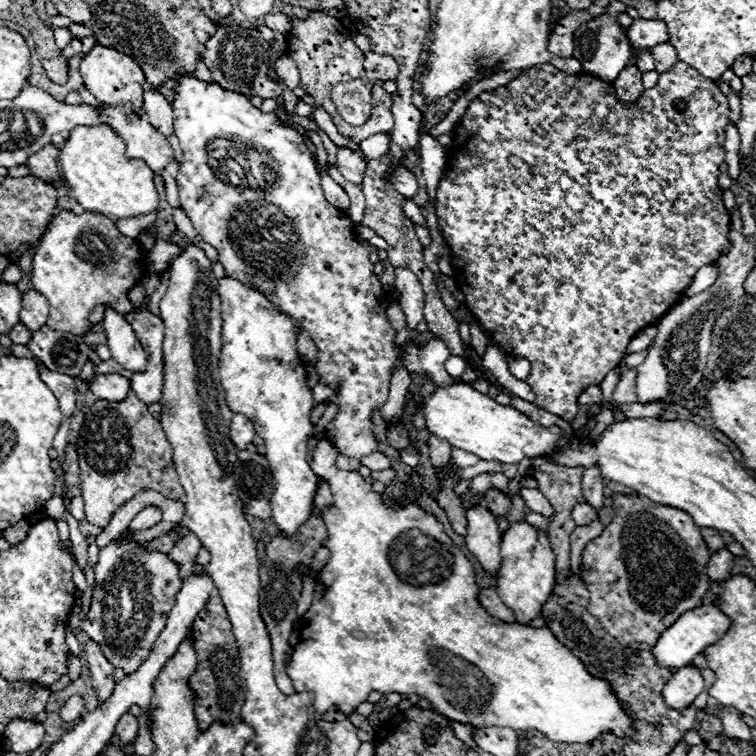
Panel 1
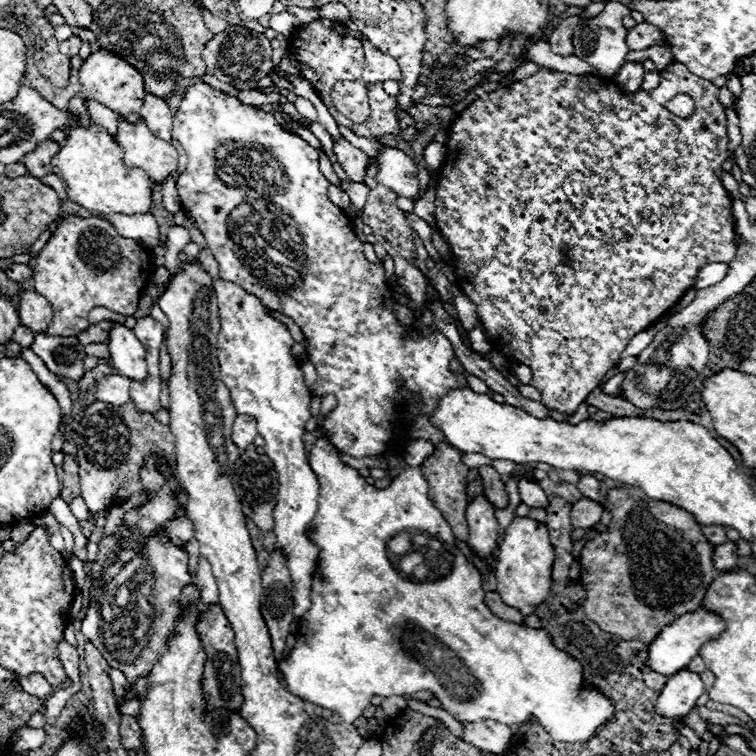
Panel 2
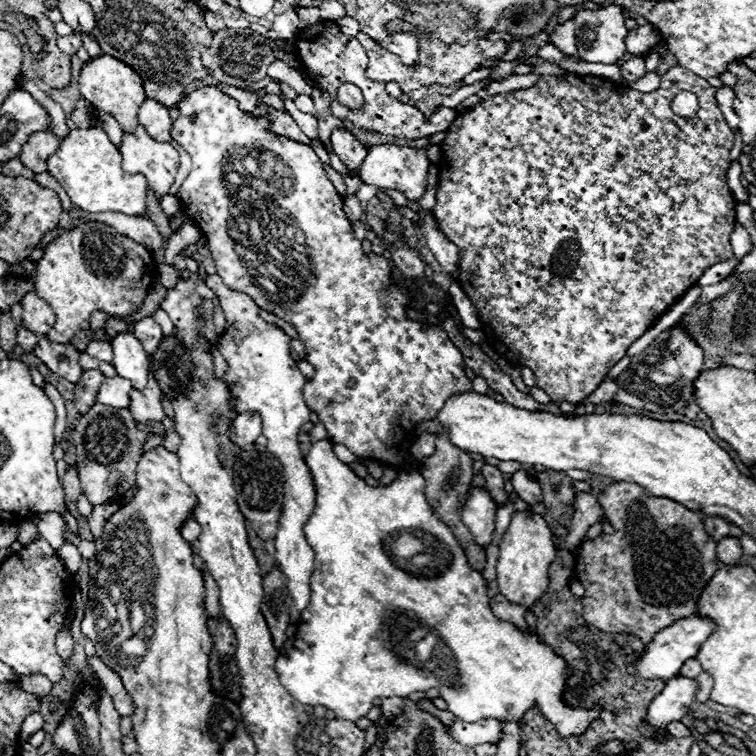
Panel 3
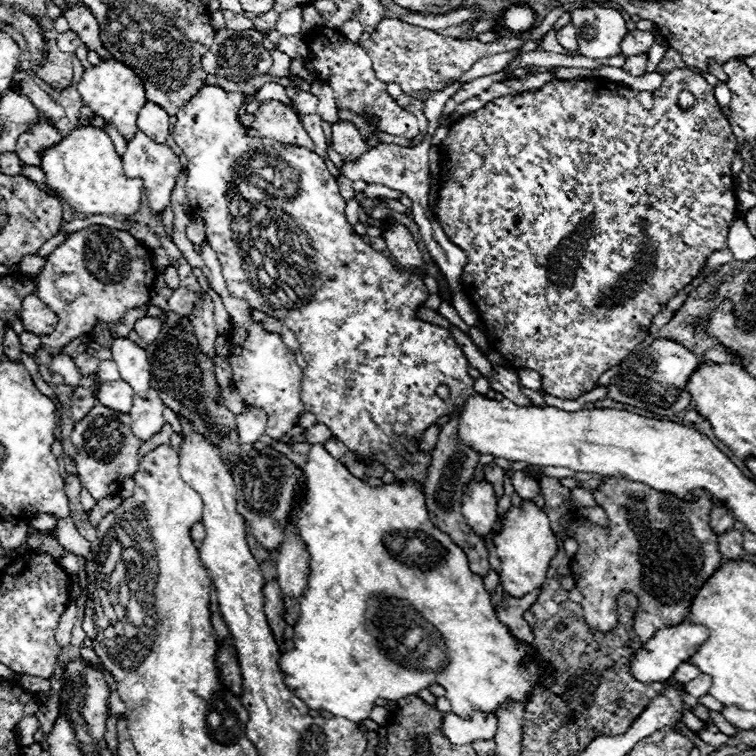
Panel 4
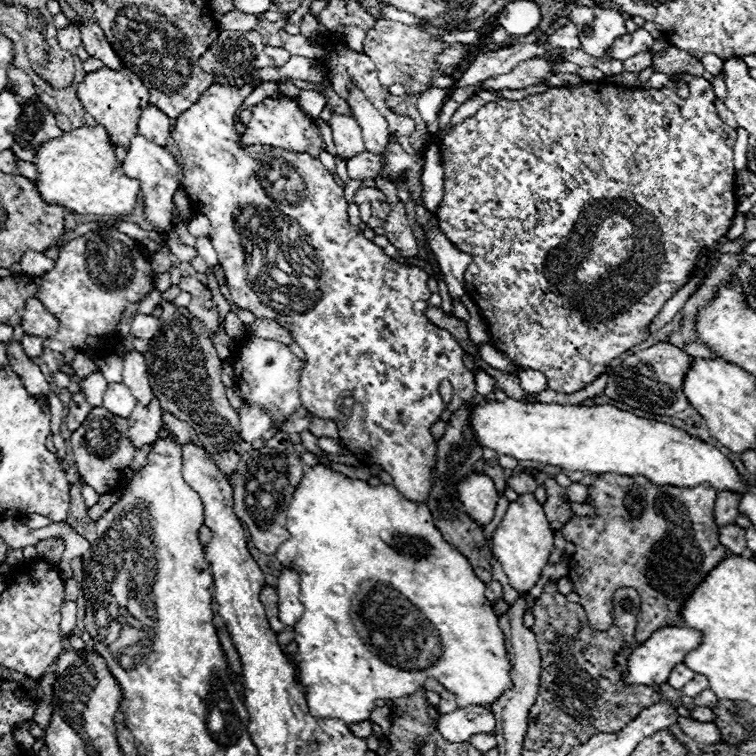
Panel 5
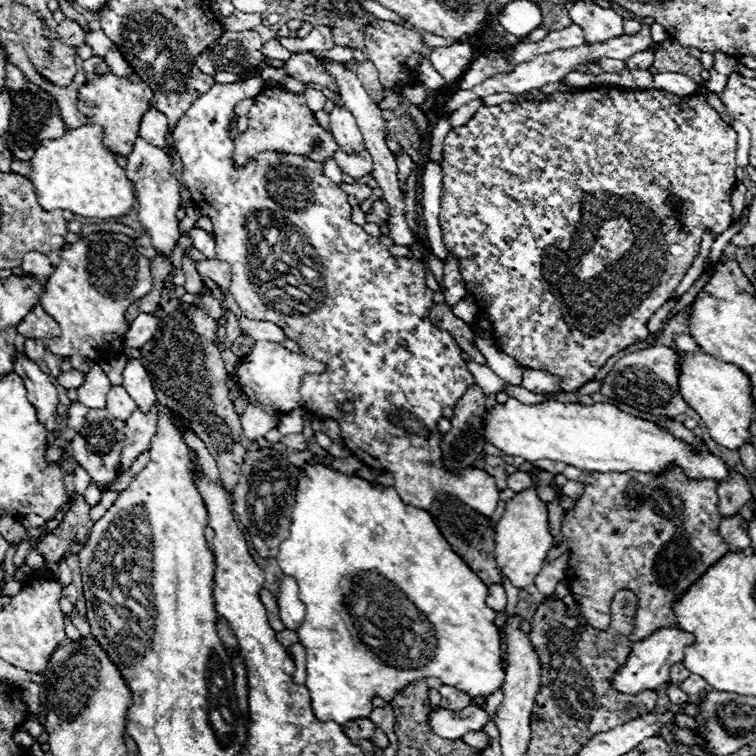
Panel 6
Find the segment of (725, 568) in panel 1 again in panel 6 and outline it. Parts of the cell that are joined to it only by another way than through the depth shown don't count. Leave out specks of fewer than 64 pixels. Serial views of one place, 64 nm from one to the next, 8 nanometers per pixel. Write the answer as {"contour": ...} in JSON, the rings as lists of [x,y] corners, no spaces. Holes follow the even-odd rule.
{"contour":[[[740,516],[722,518],[722,522],[720,522],[720,534],[722,534],[722,540],[728,546],[732,546],[732,550],[744,552],[746,548],[750,548],[748,524]]]}

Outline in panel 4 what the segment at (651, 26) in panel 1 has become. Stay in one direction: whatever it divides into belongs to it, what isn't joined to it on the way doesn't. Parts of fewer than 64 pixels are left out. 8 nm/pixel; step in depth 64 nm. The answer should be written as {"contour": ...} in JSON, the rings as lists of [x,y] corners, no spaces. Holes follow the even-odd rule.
{"contour":[[[630,30],[622,40],[622,54],[624,56],[638,56],[646,54],[648,48],[656,42],[656,34],[648,30]]]}

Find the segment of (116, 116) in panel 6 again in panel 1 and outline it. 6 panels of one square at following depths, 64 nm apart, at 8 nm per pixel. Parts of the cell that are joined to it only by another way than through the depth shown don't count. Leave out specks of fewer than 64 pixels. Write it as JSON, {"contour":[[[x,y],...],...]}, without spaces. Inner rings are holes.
{"contour":[[[96,44],[80,64],[80,74],[84,80],[84,86],[94,94],[100,102],[106,104],[122,104],[122,102],[132,102],[136,110],[142,108],[142,92],[146,84],[146,76],[142,74],[142,68],[130,58],[128,54],[122,54],[114,48],[106,48],[102,44]]]}

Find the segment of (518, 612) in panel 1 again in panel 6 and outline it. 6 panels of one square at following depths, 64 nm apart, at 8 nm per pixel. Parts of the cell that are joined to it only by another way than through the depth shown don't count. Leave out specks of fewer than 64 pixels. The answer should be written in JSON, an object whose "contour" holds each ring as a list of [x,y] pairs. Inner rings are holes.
{"contour":[[[536,488],[518,492],[512,500],[506,502],[506,510],[494,528],[496,562],[498,562],[498,568],[510,578],[510,582],[516,588],[526,588],[534,584],[536,574],[546,564],[546,556],[548,556],[548,550],[552,548],[552,542],[554,540],[548,530],[546,502],[538,498]]]}

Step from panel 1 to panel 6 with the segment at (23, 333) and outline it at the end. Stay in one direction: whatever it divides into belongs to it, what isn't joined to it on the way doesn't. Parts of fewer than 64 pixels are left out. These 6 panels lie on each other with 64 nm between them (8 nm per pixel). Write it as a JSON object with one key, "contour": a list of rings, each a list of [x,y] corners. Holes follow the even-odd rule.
{"contour":[[[26,340],[24,342],[24,354],[30,358],[30,360],[34,360],[34,362],[38,362],[38,360],[42,360],[44,358],[44,352],[46,352],[46,348],[44,348],[44,342],[42,340]]]}

